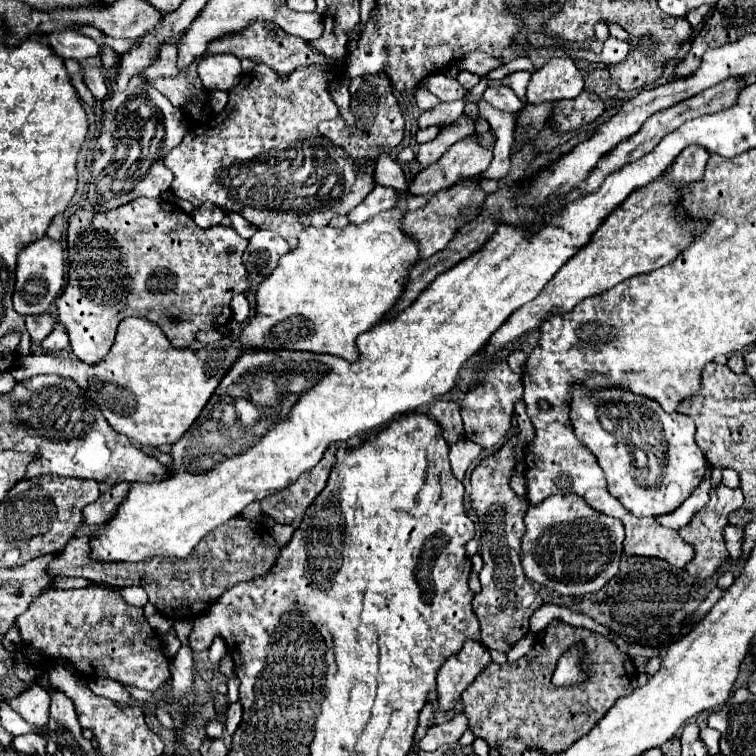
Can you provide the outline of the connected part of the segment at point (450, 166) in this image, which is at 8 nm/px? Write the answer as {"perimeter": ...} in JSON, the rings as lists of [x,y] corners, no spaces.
{"perimeter":[[[467,136],[465,140],[453,144],[435,164],[421,170],[409,184],[409,194],[413,196],[429,196],[439,190],[451,188],[453,184],[479,176],[483,168],[491,164],[491,148],[479,146],[475,136]]]}

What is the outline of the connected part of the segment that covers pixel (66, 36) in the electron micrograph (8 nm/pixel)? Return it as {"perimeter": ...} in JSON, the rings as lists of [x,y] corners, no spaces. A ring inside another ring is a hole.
{"perimeter":[[[61,30],[61,32],[47,34],[47,44],[61,58],[85,60],[89,56],[97,56],[97,52],[99,52],[99,46],[91,38],[87,38],[75,30]]]}

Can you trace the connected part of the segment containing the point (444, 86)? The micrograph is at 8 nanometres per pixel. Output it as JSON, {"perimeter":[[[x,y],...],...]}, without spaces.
{"perimeter":[[[429,74],[423,82],[421,82],[423,88],[427,88],[429,92],[433,92],[441,102],[453,102],[453,100],[459,100],[465,96],[467,90],[461,88],[461,84],[453,78],[447,78],[443,74]]]}

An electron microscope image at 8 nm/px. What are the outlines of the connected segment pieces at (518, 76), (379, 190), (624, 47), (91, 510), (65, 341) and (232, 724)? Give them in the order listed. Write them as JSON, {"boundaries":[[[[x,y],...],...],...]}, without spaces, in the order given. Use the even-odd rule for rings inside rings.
{"boundaries":[[[[516,71],[511,73],[502,80],[502,85],[510,87],[519,99],[523,102],[524,106],[527,105],[525,98],[526,89],[531,79],[531,73],[527,71]]],[[[375,186],[373,192],[369,192],[369,196],[347,214],[347,218],[351,224],[363,224],[373,216],[377,216],[379,212],[393,208],[395,204],[397,204],[397,190]]],[[[607,38],[605,40],[605,48],[601,52],[601,60],[605,64],[615,64],[615,62],[621,62],[625,60],[625,56],[629,54],[629,44],[623,42],[623,40],[617,40],[617,38]]],[[[115,484],[111,490],[101,492],[97,502],[87,504],[83,508],[83,522],[85,524],[97,524],[97,526],[105,524],[113,516],[115,508],[125,500],[127,490],[129,490],[129,484]]],[[[57,320],[53,332],[51,332],[41,344],[43,344],[43,348],[49,350],[49,352],[61,352],[63,348],[67,348],[67,346],[69,346],[69,338],[67,338],[67,330],[65,330],[65,326]]],[[[235,702],[235,704],[229,704],[229,710],[225,714],[225,720],[227,720],[227,732],[233,734],[241,722],[241,702]]]]}

